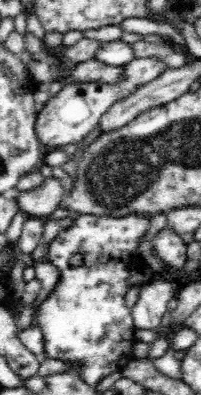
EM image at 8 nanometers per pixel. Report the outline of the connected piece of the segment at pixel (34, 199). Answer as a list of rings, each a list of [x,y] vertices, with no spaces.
[[[52,176],[45,179],[39,187],[21,192],[16,200],[20,211],[46,220],[61,207],[64,195],[62,181]]]

